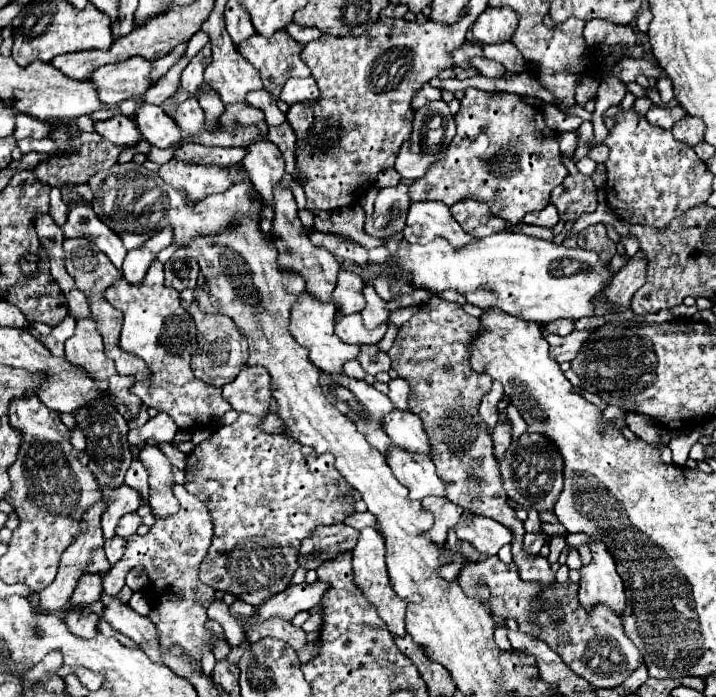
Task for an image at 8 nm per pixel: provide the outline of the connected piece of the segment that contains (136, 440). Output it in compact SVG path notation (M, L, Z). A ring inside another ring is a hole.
M158 413L156 417L152 417L150 421L146 421L140 429L134 429L128 433L128 441L132 445L140 445L146 439L156 439L156 441L172 441L174 435L178 431L178 425L174 423L174 419L166 413Z

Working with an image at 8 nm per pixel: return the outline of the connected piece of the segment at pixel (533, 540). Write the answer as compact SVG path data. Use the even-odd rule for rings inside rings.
M538 531L538 533L526 533L524 535L524 547L530 551L530 553L540 553L540 547L546 543L548 535L544 531Z

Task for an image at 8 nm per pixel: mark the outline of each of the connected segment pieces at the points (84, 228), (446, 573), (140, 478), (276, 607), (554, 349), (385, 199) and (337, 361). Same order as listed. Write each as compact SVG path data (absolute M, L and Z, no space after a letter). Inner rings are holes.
M76 203L70 209L68 221L62 225L64 237L86 237L94 245L102 249L102 253L108 255L108 259L120 269L122 261L126 257L126 249L122 245L122 239L114 235L100 219L94 215L92 207L88 203Z
M456 557L452 563L448 563L448 565L444 565L444 567L440 569L440 575L442 575L444 579L454 579L460 569L462 569L462 557Z
M134 459L128 469L124 482L142 495L142 503L148 502L148 474L142 463Z
M314 581L314 583L298 583L290 585L286 591L274 595L270 601L266 601L262 607L258 607L258 615L264 619L270 619L274 615L292 621L292 617L298 611L308 611L314 605L322 601L322 595L330 589L330 583Z
M576 329L570 335L566 335L566 337L558 337L558 335L544 333L546 341L550 343L550 357L556 359L558 363L572 361L590 333L592 331L576 331Z
M400 183L396 187L380 189L376 203L374 203L374 215L370 215L366 219L364 231L372 237L388 237L388 235L400 233L406 223L408 209L410 209L408 185ZM392 207L394 207L394 211L392 211Z
M304 291L298 297L298 303L294 303L294 309L290 311L290 333L294 335L294 339L306 347L310 351L310 361L322 369L324 373L334 373L340 375L342 373L342 365L348 359L356 359L360 349L356 345L348 345L342 343L336 335L334 335L334 313L336 313L336 305L334 303L318 303L318 299L314 299L314 295L310 295L308 291Z

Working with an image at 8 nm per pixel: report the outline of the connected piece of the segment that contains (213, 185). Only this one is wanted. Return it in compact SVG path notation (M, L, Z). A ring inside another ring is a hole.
M170 159L160 167L158 175L170 187L182 189L188 203L196 203L212 193L222 193L230 187L230 167L204 165L194 161Z

